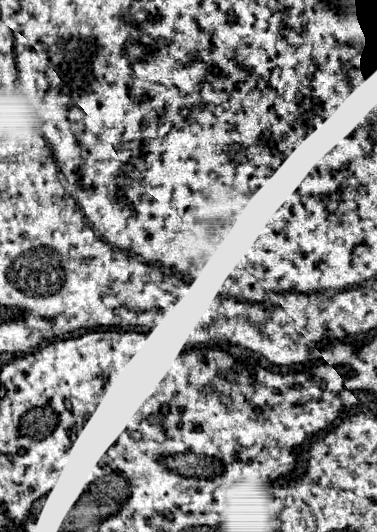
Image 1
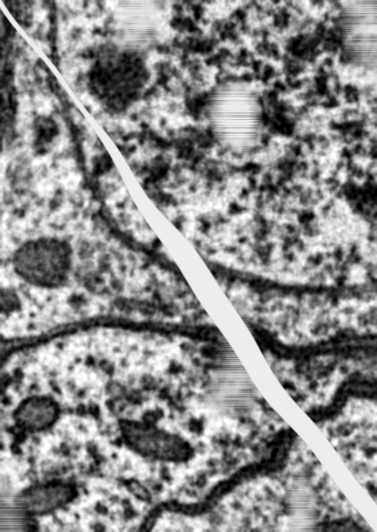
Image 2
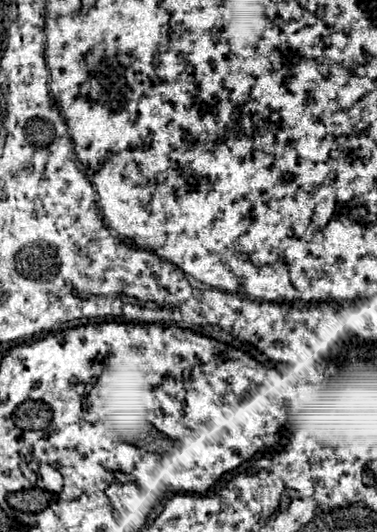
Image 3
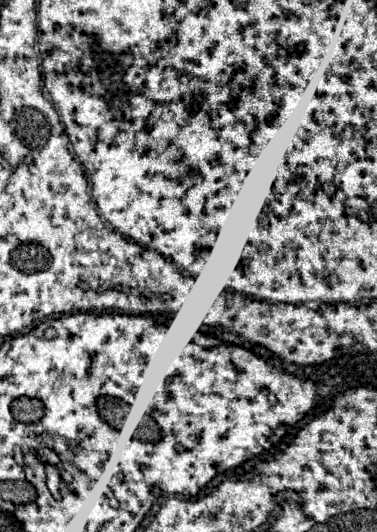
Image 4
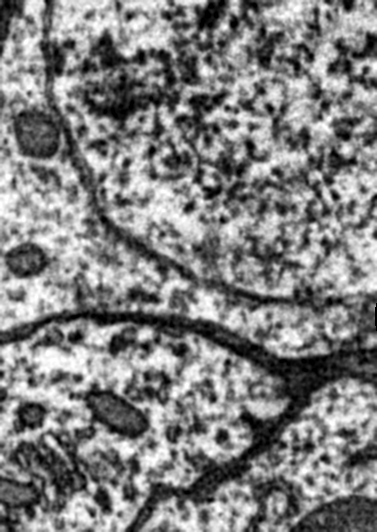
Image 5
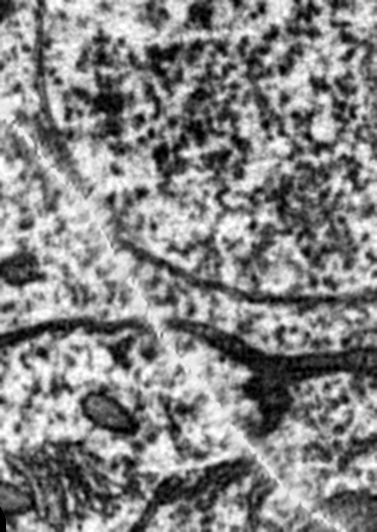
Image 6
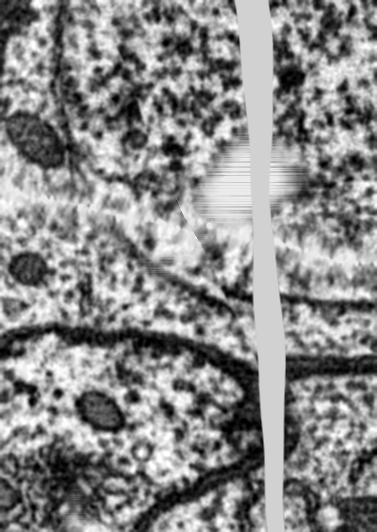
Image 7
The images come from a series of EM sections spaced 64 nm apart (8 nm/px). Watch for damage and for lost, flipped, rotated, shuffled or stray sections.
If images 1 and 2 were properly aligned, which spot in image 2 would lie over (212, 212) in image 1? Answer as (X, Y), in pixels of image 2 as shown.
(263, 214)

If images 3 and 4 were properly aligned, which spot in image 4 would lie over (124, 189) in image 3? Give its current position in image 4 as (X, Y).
(123, 182)

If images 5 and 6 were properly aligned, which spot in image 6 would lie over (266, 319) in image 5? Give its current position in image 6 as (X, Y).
(262, 317)

